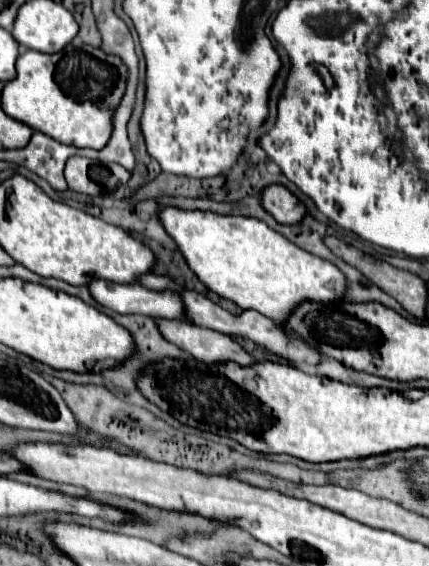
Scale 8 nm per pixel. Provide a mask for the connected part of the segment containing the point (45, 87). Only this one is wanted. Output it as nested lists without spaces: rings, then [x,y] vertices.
[[[69,43],[63,51],[53,55],[27,51],[25,55],[19,57],[17,77],[9,81],[3,89],[3,97],[1,97],[3,111],[9,117],[33,127],[35,131],[41,131],[57,139],[59,143],[103,149],[113,133],[113,113],[119,107],[119,101],[123,99],[125,87],[127,87],[127,75],[129,75],[127,65],[117,55],[109,55],[99,47],[91,47],[83,43],[81,47],[75,47]]]

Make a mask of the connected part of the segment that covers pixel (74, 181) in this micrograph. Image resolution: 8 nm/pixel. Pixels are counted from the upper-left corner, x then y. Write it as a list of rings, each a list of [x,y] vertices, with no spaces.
[[[71,157],[65,165],[65,179],[69,183],[69,189],[85,195],[101,195],[101,187],[89,177],[89,167],[93,165],[93,159],[87,157]]]

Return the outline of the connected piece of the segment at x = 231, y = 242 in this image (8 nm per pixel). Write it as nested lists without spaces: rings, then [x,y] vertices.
[[[163,207],[159,217],[167,233],[175,237],[193,273],[211,291],[235,301],[241,309],[255,309],[275,323],[285,323],[303,301],[331,303],[345,299],[347,279],[339,267],[303,251],[255,217],[181,211],[175,207]]]

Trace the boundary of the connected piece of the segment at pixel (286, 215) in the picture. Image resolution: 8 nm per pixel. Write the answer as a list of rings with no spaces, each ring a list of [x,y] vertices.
[[[269,185],[261,191],[261,205],[267,213],[271,213],[277,223],[293,225],[301,221],[305,207],[297,201],[297,197],[283,185]]]

